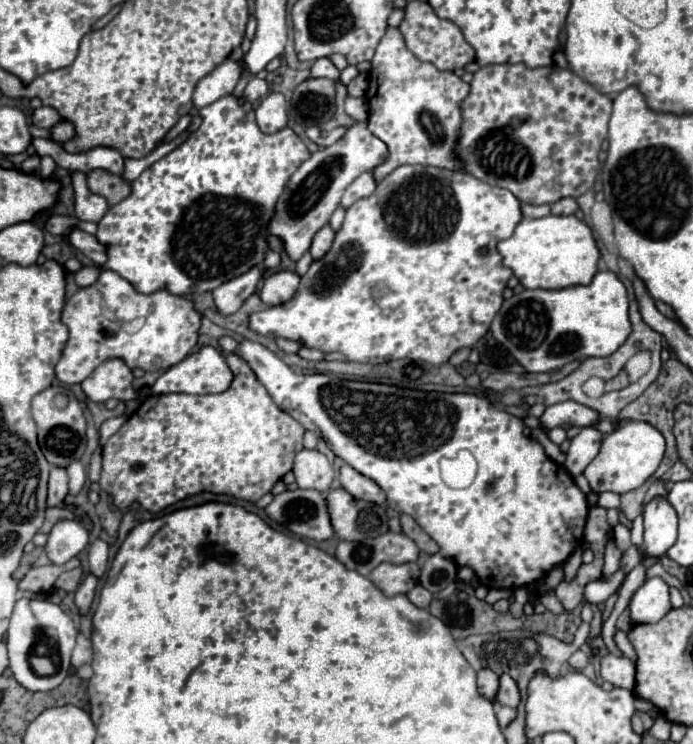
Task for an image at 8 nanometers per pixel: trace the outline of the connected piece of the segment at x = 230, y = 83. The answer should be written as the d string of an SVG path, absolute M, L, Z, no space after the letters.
M225 59L219 67L215 67L209 75L205 75L193 93L193 105L197 109L217 101L219 97L231 93L239 81L239 63L233 59Z

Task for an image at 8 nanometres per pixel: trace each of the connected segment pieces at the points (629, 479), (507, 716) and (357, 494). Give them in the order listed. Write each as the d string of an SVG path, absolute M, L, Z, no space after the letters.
M627 421L603 439L599 455L587 465L583 475L587 477L595 493L613 491L621 495L641 487L657 471L663 459L663 453L665 453L665 439L651 423Z
M497 705L497 707L495 707L495 713L497 713L497 719L499 719L499 725L501 725L501 727L507 727L507 725L515 719L515 715L517 715L515 709L505 707L505 705Z
M351 465L341 467L339 481L341 481L343 489L347 489L355 499L371 501L371 503L377 503L377 505L385 503L383 489L373 479L369 479L369 477L361 475L359 471L355 471Z

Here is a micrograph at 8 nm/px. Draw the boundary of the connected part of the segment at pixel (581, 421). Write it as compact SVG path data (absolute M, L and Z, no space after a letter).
M563 401L563 403L549 405L545 409L545 413L541 415L539 425L541 425L541 429L549 431L553 427L569 429L571 425L587 427L587 425L593 425L595 421L599 421L599 415L593 409L589 409L581 403L575 403L575 401Z

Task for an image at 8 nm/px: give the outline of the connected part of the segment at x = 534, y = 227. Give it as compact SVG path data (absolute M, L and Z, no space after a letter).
M547 215L541 219L523 219L515 233L499 241L497 251L503 265L513 271L525 289L563 289L571 285L589 285L599 269L599 249L587 223L575 215Z

